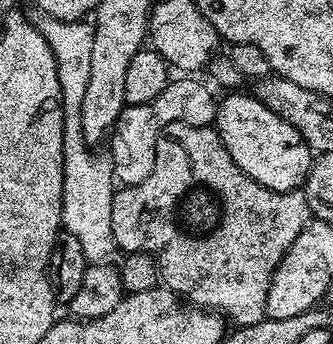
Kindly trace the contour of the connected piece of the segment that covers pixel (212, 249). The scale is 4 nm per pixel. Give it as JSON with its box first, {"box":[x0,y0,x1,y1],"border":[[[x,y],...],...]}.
{"box":[111,123,311,327],"border":[[[172,123],[159,132],[155,142],[157,144],[154,145],[153,156],[151,156],[153,168],[148,177],[139,181],[139,185],[121,187],[114,194],[111,205],[111,233],[114,244],[120,250],[122,247],[122,252],[125,253],[142,251],[153,256],[157,260],[157,274],[160,282],[181,296],[182,299],[192,303],[193,306],[203,307],[207,311],[216,311],[224,316],[230,324],[237,327],[255,325],[259,321],[263,321],[267,317],[265,310],[267,309],[267,291],[271,289],[271,277],[275,273],[279,261],[283,261],[287,249],[291,249],[291,241],[295,241],[295,237],[299,237],[299,233],[303,233],[305,226],[311,222],[304,190],[272,191],[259,185],[259,181],[247,177],[247,173],[243,173],[243,169],[239,169],[239,165],[235,165],[235,161],[231,161],[231,153],[227,153],[223,141],[212,126],[196,127],[186,123]]]}

